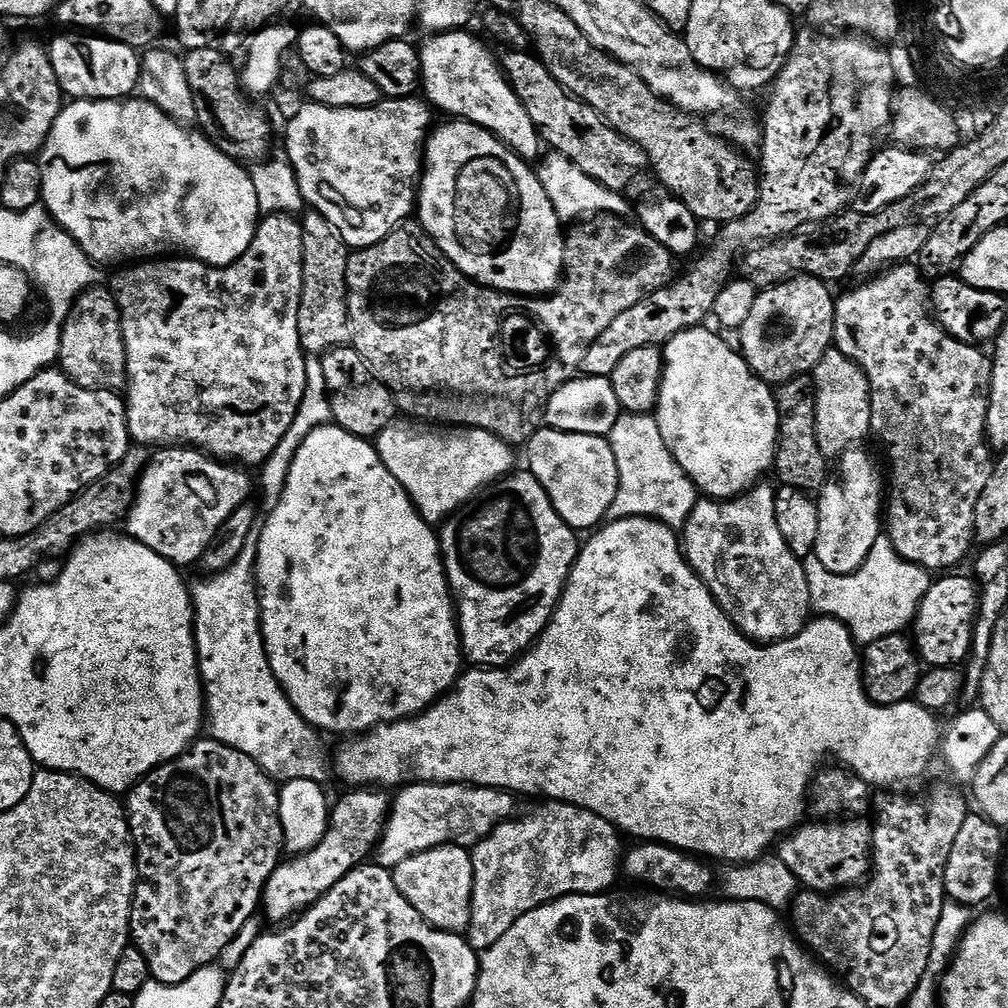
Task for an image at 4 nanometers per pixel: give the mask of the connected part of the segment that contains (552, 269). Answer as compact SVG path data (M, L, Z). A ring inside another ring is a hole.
M459 118L444 123L448 124L433 127L424 146L424 167L418 189L419 227L436 243L442 256L477 284L500 292L514 292L517 296L546 296L555 292L564 275L566 232L560 229L562 222L554 214L546 190L542 190L537 169L482 126ZM479 160L488 160L484 180L464 180L460 184L460 175Z

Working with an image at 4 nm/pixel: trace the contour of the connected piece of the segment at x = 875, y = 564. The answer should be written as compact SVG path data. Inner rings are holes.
M884 534L874 542L874 550L870 550L860 569L845 576L830 574L815 554L803 557L803 561L813 609L820 616L829 616L845 624L860 646L878 642L878 638L903 633L904 627L915 621L922 598L926 598L934 582L927 568L920 568L902 558Z

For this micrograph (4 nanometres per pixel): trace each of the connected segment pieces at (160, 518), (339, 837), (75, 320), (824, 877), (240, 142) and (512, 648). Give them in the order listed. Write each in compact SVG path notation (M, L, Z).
M164 446L159 450L153 451L151 453L148 465L144 467L144 473L140 476L140 480L137 481L134 495L131 501L131 508L129 508L126 515L126 528L127 535L131 536L133 540L142 542L142 546L150 546L150 550L154 550L154 554L158 554L162 558L166 558L171 564L177 566L185 566L184 564L195 565L203 556L203 552L210 545L211 540L217 534L219 527L222 526L224 522L239 507L249 503L250 497L248 495L253 495L254 492L254 480L247 476L245 469L243 467L237 466L232 462L221 462L208 455L207 452L201 452L199 448L189 448L187 446Z
M356 786L348 790L348 793L337 804L335 801L331 805L328 813L328 828L325 830L324 836L317 842L317 845L308 852L293 855L276 865L276 869L270 874L270 878L264 887L262 912L265 912L272 920L288 922L299 916L301 912L311 908L313 904L318 903L334 885L342 882L342 878L346 878L346 874L350 874L360 867L375 853L376 845L380 843L380 835L384 833L384 823L388 820L389 807L389 793L379 787Z
M107 287L86 288L73 302L60 335L58 367L83 388L101 388L107 392L116 392L125 387L128 367L120 311L115 296Z
M864 818L801 823L779 841L778 855L805 889L831 894L859 885L872 866L872 824Z
M216 46L191 49L183 57L186 79L195 95L203 103L204 100L208 103L208 108L212 111L212 116L216 119L221 134L228 139L219 141L220 149L232 160L259 162L269 155L268 147L272 144L272 124L262 109L247 104L247 102L252 102L242 95L241 73L238 71L237 65L235 68L227 59L231 60Z
M527 470L513 471L504 479L496 481L495 484L489 484L479 496L473 496L463 508L453 512L444 521L438 532L440 556L444 559L444 573L448 575L448 586L452 589L452 599L456 606L460 646L467 663L468 660L472 663L469 665L482 668L507 668L513 660L519 660L539 640L541 634L544 633L544 627L552 621L552 615L556 613L556 608L560 604L560 596L568 584L568 576L572 573L577 556L580 555L582 544L579 539L576 541L576 536L578 536L577 529L571 528L558 514L558 510L554 510L554 502L550 502L542 482L538 482L538 478L534 478Z

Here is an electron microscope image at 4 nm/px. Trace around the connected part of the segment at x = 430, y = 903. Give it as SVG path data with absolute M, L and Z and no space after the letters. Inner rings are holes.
M443 844L425 852L414 854L406 858L406 862L398 862L396 868L391 869L394 886L422 914L424 921L432 928L443 932L463 933L470 922L472 913L472 890L474 880L474 866L472 853L458 844Z

